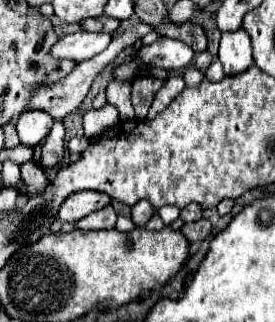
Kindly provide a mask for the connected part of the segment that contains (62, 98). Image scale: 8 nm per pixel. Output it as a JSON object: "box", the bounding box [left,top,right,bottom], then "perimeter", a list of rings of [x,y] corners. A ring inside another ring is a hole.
{"box":[29,23,151,119],"perimeter":[[[139,23],[139,25],[135,25],[135,27],[129,27],[125,33],[113,37],[113,41],[109,43],[109,47],[107,47],[103,53],[95,55],[95,57],[89,59],[89,61],[83,61],[83,63],[75,65],[75,69],[73,69],[65,79],[61,79],[61,81],[57,81],[57,83],[53,83],[53,85],[47,85],[47,87],[39,87],[39,89],[35,91],[31,103],[29,103],[29,109],[43,109],[43,111],[47,111],[53,119],[63,119],[65,115],[69,115],[71,111],[75,111],[75,109],[81,105],[81,101],[85,99],[85,95],[87,95],[87,91],[89,91],[89,87],[91,87],[91,83],[93,83],[93,77],[95,77],[107,63],[111,63],[111,61],[119,55],[119,51],[123,51],[127,45],[133,45],[137,39],[141,39],[141,37],[147,35],[149,31],[151,31],[149,25]]]}

